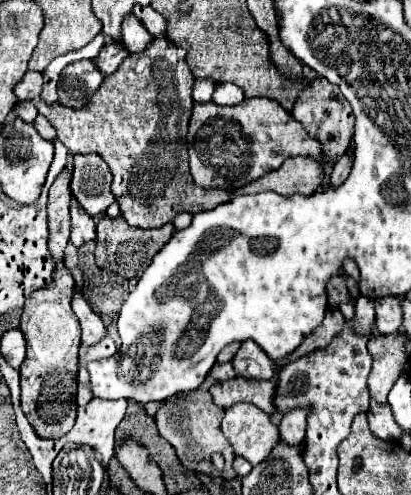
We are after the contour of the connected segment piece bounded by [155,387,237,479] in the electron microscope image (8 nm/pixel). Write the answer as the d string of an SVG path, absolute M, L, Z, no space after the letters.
M199 387L197 391L193 393L187 393L187 395L181 395L177 399L169 399L165 401L157 415L155 415L155 423L157 423L157 429L159 429L159 435L163 439L167 439L175 451L177 451L177 457L179 461L183 463L185 469L191 469L191 471L199 471L199 473L213 473L213 463L211 463L211 455L213 453L221 453L225 457L225 469L219 471L219 475L223 479L235 479L237 473L233 469L233 447L229 447L229 441L225 439L225 435L221 433L221 419L223 419L223 409L217 407L211 399L211 393L203 387Z

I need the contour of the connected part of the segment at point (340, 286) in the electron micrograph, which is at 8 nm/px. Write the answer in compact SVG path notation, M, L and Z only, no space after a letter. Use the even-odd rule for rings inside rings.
M333 275L329 281L327 281L327 299L329 299L329 305L337 307L339 303L349 303L349 291L345 289L345 281L339 277L339 275Z

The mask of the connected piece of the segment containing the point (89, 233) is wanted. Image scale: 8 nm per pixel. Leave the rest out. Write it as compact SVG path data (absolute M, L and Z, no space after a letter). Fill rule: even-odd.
M71 201L71 243L75 247L81 247L87 241L95 239L95 221L77 205L77 201Z

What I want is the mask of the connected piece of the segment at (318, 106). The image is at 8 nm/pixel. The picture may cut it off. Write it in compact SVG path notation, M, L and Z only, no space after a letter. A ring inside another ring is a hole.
M315 79L309 87L305 87L297 101L295 101L295 107L291 111L291 115L303 123L303 127L307 129L307 133L311 137L315 137L317 141L321 141L323 145L323 153L329 157L329 159L337 159L341 157L349 143L351 143L351 137L353 137L353 111L351 111L351 105L349 101L341 95L341 91L337 89L337 85L325 81L325 79Z

